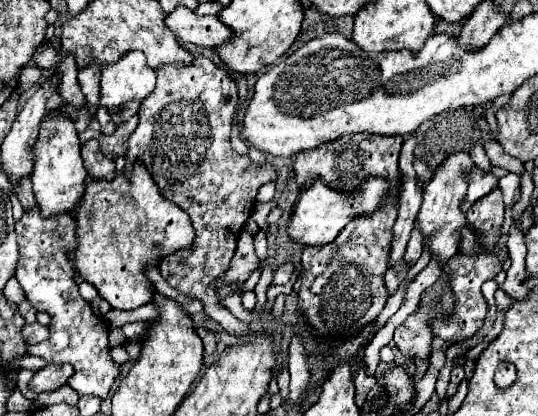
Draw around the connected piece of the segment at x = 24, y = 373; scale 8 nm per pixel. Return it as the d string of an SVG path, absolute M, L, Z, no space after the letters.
M18 369L18 389L20 389L22 395L28 397L28 399L34 399L34 397L36 397L36 393L28 389L28 381L30 381L32 375L34 375L34 373L32 373L30 369Z

